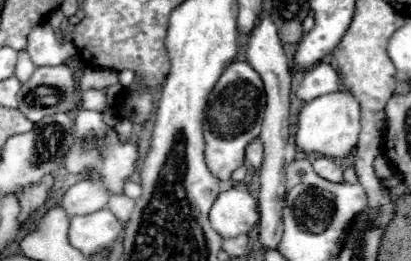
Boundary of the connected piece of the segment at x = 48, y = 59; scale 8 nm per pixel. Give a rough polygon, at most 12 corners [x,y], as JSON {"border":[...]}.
{"border":[[49,23],[31,29],[25,51],[37,67],[61,65],[77,49]]}

